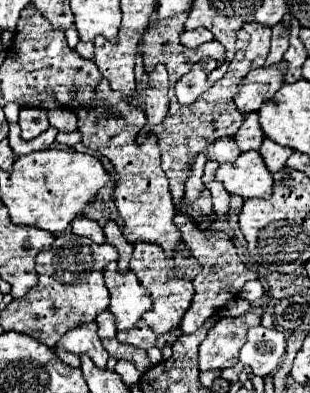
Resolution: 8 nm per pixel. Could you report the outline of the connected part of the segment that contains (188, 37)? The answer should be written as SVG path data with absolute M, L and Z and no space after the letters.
M198 28L198 30L192 30L192 32L184 32L182 34L182 44L188 46L188 48L198 48L200 44L208 42L208 40L214 40L212 32L206 30L206 28Z

